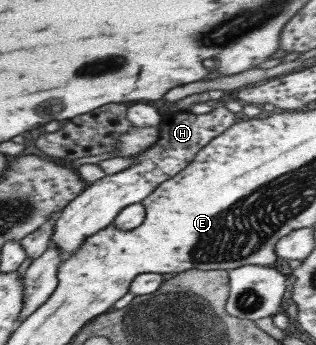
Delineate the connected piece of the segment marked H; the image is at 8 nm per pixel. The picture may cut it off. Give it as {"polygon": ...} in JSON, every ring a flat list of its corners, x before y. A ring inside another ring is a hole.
{"polygon":[[222,99,211,102,211,110,204,114,193,114,186,110,174,111,162,117,159,135,143,151,133,154,133,162,127,168,115,174,106,175,86,186,62,210,52,227,51,244,61,250,61,257,68,258,82,241,91,234,104,230,114,221,114,217,128,204,140,203,148,198,154,187,180,172,194,155,209,140,230,128,234,122,234,113,224,107]]}

